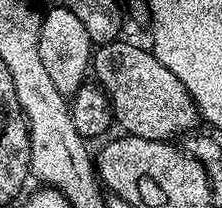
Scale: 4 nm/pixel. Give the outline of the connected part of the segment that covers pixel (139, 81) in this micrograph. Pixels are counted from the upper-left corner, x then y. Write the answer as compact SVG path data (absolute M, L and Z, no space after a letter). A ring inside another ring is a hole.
M126 38L97 45L92 52L92 76L110 99L117 127L125 135L170 142L175 139L173 136L182 138L193 133L197 129L194 127L200 124L198 107L192 94L188 94L184 82L180 82L180 78L176 78L176 74L172 74L172 70L168 70L168 66L164 66L164 62L160 62L160 58L156 58L149 47L129 44Z

